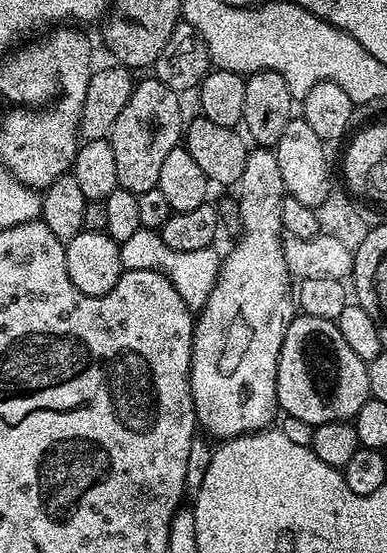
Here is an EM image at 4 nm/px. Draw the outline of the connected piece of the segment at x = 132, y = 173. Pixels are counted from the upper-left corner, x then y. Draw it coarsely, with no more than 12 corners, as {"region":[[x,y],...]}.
{"region":[[139,78],[109,133],[118,185],[158,186],[184,139],[179,92]]}

